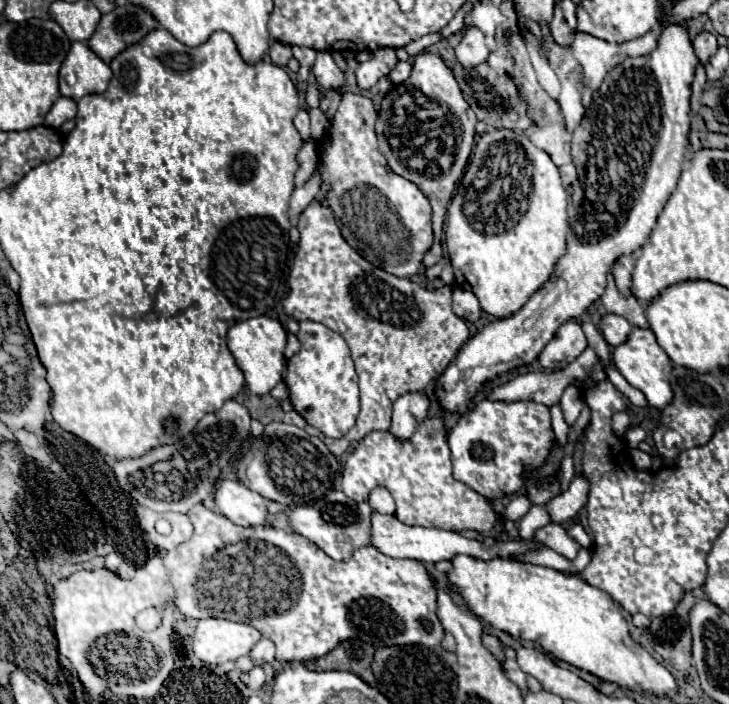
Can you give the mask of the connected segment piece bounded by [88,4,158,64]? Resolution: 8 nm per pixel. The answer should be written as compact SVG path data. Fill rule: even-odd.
M126 4L100 18L96 32L88 40L88 46L108 64L116 54L142 40L154 28L158 28L158 22L150 12L140 6Z

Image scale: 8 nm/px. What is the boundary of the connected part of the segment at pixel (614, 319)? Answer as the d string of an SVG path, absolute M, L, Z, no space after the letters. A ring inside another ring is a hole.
M602 314L600 316L600 332L610 346L622 344L628 338L630 330L632 330L632 326L618 314Z

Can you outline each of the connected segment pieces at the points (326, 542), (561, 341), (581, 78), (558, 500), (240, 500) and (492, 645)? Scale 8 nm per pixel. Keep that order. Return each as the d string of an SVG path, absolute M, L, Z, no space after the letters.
M330 490L322 500L312 506L298 506L290 512L290 526L296 534L314 542L320 550L324 550L334 560L348 560L354 550L370 544L370 504L358 504L344 496L340 490Z
M568 320L560 326L560 330L556 330L554 338L540 352L538 362L542 368L560 370L568 366L572 360L576 360L586 350L586 346L588 344L582 326L576 320Z
M658 26L652 28L648 34L624 42L624 44L610 44L606 40L594 38L590 34L584 32L574 32L574 40L570 46L560 46L556 44L552 38L544 38L544 42L548 44L548 48L542 46L542 52L546 56L546 60L550 62L552 70L556 72L558 80L560 80L560 96L558 96L558 104L562 108L562 114L566 118L566 126L568 130L574 130L578 126L578 122L582 120L586 108L592 102L592 94L598 90L598 86L602 84L604 76L618 66L620 62L626 60L626 56L644 56L648 52L652 52L656 48L658 42Z
M574 474L568 490L552 498L546 506L552 516L552 522L566 522L574 518L586 502L588 502L588 480L584 480L584 474Z
M220 480L214 492L216 508L234 524L258 526L268 524L266 500L234 480Z
M482 634L482 644L484 648L488 648L492 652L492 656L496 656L498 662L506 660L506 646L492 634Z

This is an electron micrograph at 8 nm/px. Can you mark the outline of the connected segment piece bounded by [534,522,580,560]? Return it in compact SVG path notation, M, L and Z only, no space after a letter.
M552 522L546 524L544 528L536 530L534 540L548 546L548 548L552 548L552 550L556 550L558 554L566 556L568 560L574 560L578 550L580 550L580 546L568 536L566 528L562 528L560 524L552 524Z

